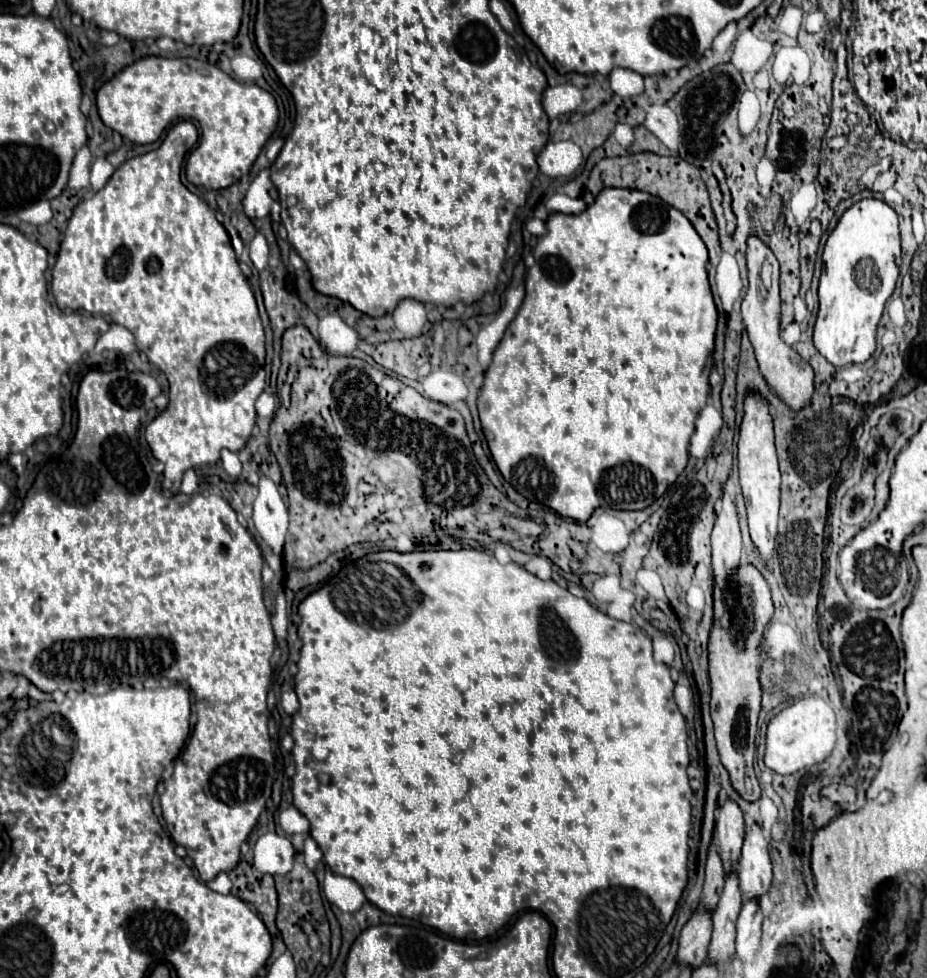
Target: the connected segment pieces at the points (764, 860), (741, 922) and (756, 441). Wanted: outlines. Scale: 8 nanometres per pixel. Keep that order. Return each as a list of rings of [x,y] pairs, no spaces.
[[[756,823],[748,827],[740,857],[740,867],[736,869],[736,873],[744,901],[758,901],[768,893],[768,887],[772,883],[768,837]]]
[[[742,903],[742,911],[738,915],[738,937],[736,937],[736,957],[748,961],[754,957],[760,945],[760,925],[762,913],[758,903]]]
[[[750,395],[744,401],[744,419],[740,427],[740,441],[738,441],[738,469],[740,469],[740,485],[746,501],[748,511],[748,529],[750,539],[756,547],[756,553],[770,567],[770,557],[776,545],[776,527],[778,527],[778,509],[780,509],[780,471],[778,459],[774,449],[774,431],[772,431],[772,417],[768,405],[758,395]]]

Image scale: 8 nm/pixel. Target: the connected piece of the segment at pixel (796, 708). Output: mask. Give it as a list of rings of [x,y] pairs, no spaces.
[[[820,697],[798,699],[768,723],[764,763],[766,767],[770,767],[780,775],[792,775],[800,769],[826,761],[834,749],[834,743],[836,743],[836,717],[832,707]]]

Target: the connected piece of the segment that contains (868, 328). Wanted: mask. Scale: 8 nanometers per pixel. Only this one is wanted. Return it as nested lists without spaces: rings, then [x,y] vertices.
[[[862,199],[852,205],[828,237],[818,287],[820,311],[814,325],[814,345],[832,365],[866,363],[876,351],[876,327],[886,299],[896,289],[900,255],[898,215],[880,199]]]

